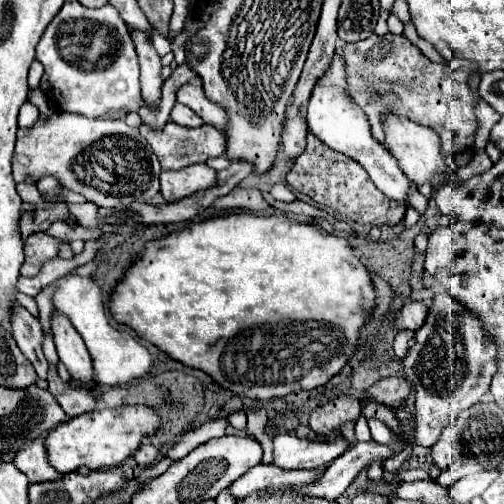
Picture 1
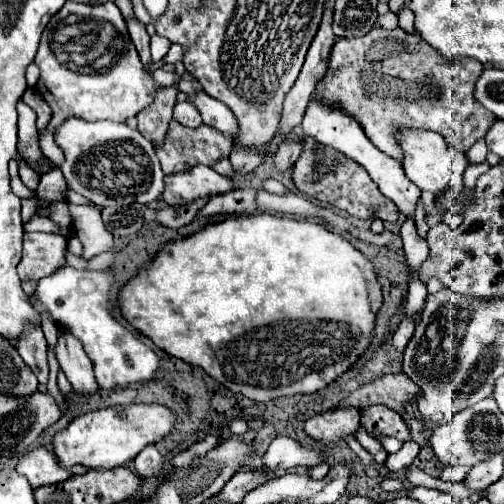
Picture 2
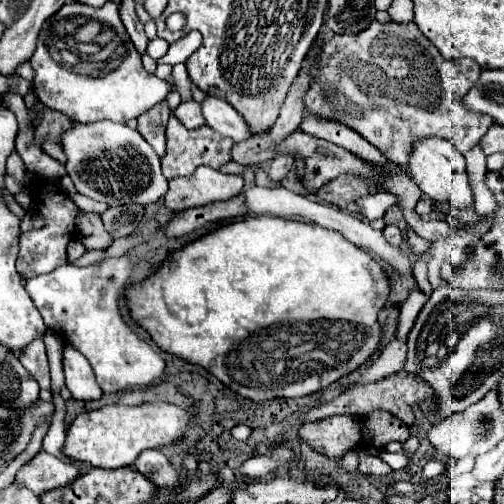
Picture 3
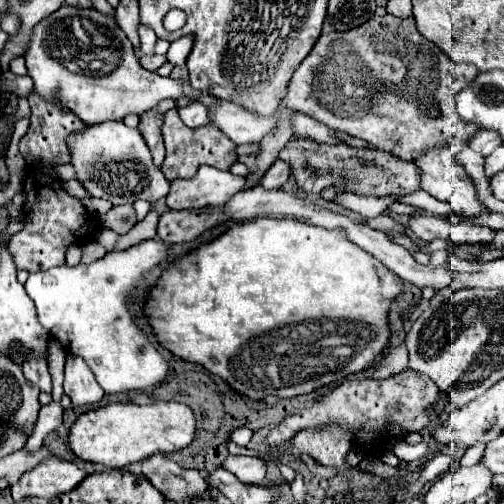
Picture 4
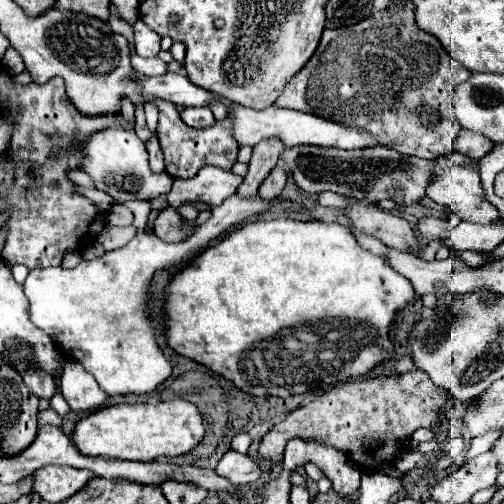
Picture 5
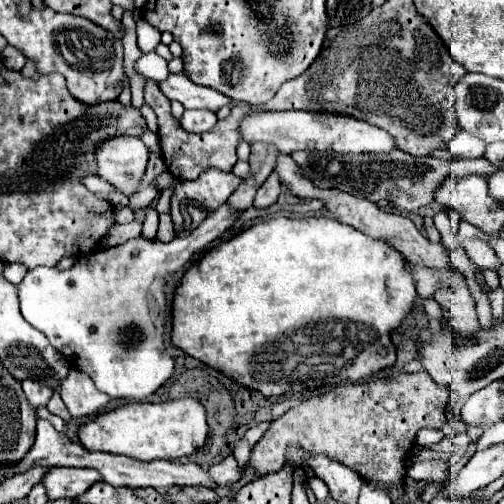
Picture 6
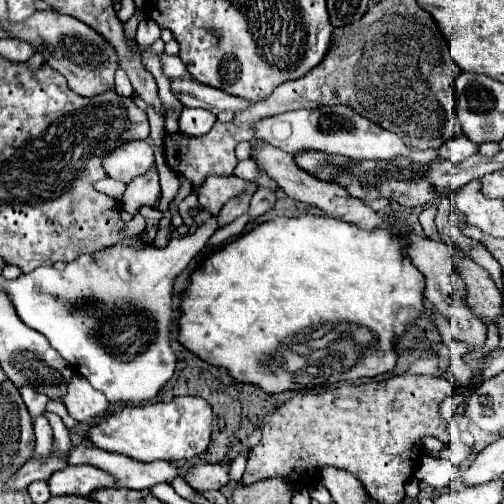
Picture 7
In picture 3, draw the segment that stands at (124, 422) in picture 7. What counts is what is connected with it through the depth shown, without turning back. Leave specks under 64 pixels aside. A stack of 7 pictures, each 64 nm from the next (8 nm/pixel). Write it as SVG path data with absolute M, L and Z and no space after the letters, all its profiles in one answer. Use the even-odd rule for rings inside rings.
M144 402L140 406L112 404L76 416L66 432L62 454L70 460L80 460L96 468L132 466L142 450L162 448L178 440L188 424L188 414L166 402Z

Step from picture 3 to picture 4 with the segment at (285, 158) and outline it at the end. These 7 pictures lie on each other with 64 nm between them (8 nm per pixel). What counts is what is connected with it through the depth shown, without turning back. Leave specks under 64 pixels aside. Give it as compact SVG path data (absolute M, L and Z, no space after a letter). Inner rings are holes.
M276 160L270 168L268 168L268 174L264 174L262 178L262 186L268 188L268 190L274 190L274 188L280 188L290 176L290 164L284 162L284 160Z

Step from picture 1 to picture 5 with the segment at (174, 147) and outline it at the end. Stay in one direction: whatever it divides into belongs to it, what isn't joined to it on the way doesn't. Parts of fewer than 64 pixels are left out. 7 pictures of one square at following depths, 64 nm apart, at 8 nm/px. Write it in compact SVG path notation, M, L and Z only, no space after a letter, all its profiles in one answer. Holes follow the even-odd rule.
M154 100L154 104L160 106L160 120L158 120L158 128L156 134L160 138L160 146L164 152L164 160L166 160L166 174L172 178L192 178L198 174L198 170L206 164L230 170L232 164L236 162L236 154L238 154L238 144L232 138L230 126L232 120L218 120L216 124L202 128L202 130L192 130L190 126L186 126L180 118L180 112L176 110L176 104L168 104L164 100Z

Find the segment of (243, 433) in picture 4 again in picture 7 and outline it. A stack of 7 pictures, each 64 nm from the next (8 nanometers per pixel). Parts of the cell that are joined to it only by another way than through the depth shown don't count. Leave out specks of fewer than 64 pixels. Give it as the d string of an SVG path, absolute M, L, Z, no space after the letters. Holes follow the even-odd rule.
M246 452L238 454L238 456L232 460L232 476L230 476L230 484L234 484L234 480L242 480L244 468L246 468Z

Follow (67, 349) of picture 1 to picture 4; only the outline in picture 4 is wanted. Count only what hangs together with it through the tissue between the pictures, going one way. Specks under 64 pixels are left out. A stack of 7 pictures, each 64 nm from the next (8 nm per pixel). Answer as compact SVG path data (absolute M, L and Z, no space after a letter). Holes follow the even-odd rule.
M74 354L66 356L64 392L70 396L74 406L92 406L98 404L104 396L104 390L96 382L88 364Z

